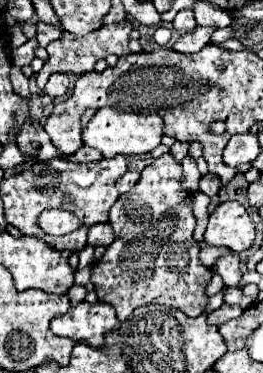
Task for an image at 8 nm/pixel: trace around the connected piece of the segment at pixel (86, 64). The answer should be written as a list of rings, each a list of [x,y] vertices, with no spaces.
[[[121,20],[121,22],[117,22],[117,24],[103,26],[103,28],[93,30],[93,32],[89,32],[89,34],[85,34],[85,36],[75,36],[73,32],[63,30],[63,34],[61,34],[59,40],[53,40],[53,42],[47,44],[45,50],[47,50],[47,54],[49,54],[49,58],[45,60],[41,72],[35,74],[35,84],[43,90],[47,78],[49,78],[53,72],[63,72],[63,74],[77,74],[77,76],[81,76],[81,74],[85,74],[85,72],[91,72],[93,66],[95,66],[95,62],[101,60],[101,58],[107,58],[109,54],[127,56],[127,54],[129,54],[127,44],[129,44],[129,32],[131,32],[131,30],[133,30],[133,26],[131,26],[129,20]]]

